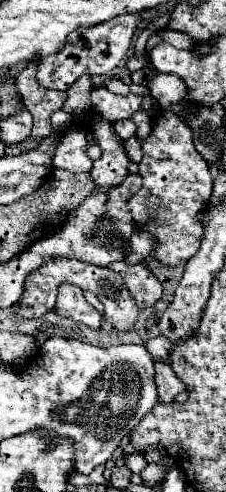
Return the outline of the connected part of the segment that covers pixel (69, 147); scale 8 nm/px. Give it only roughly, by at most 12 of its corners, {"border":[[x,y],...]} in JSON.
{"border":[[69,128],[57,144],[53,168],[89,172],[87,134]]}

